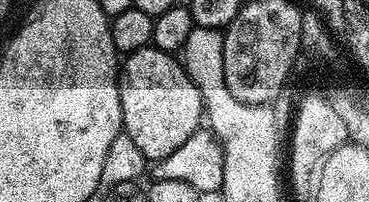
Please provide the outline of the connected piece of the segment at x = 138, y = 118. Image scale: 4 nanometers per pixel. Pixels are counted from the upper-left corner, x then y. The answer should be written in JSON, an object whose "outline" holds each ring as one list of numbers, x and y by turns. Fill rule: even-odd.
{"outline":[[154,46,130,53,122,61,118,82,123,132,133,138,149,162,169,158,173,150,178,150,194,132,200,131,205,120,203,99,172,53]]}

